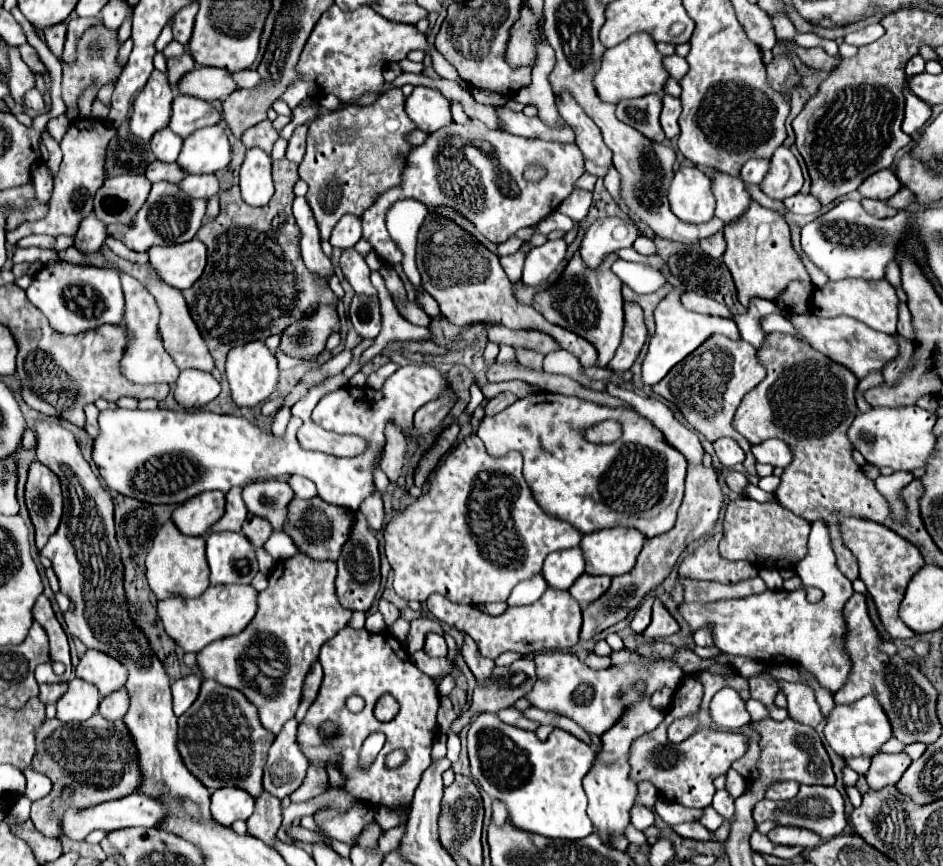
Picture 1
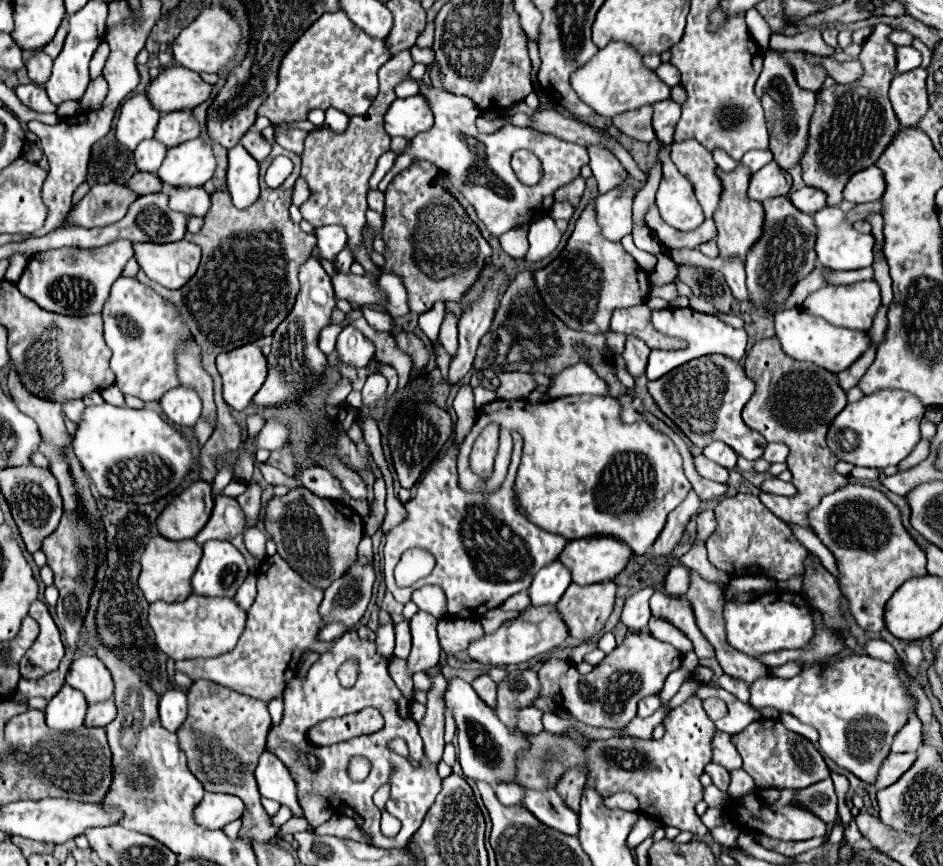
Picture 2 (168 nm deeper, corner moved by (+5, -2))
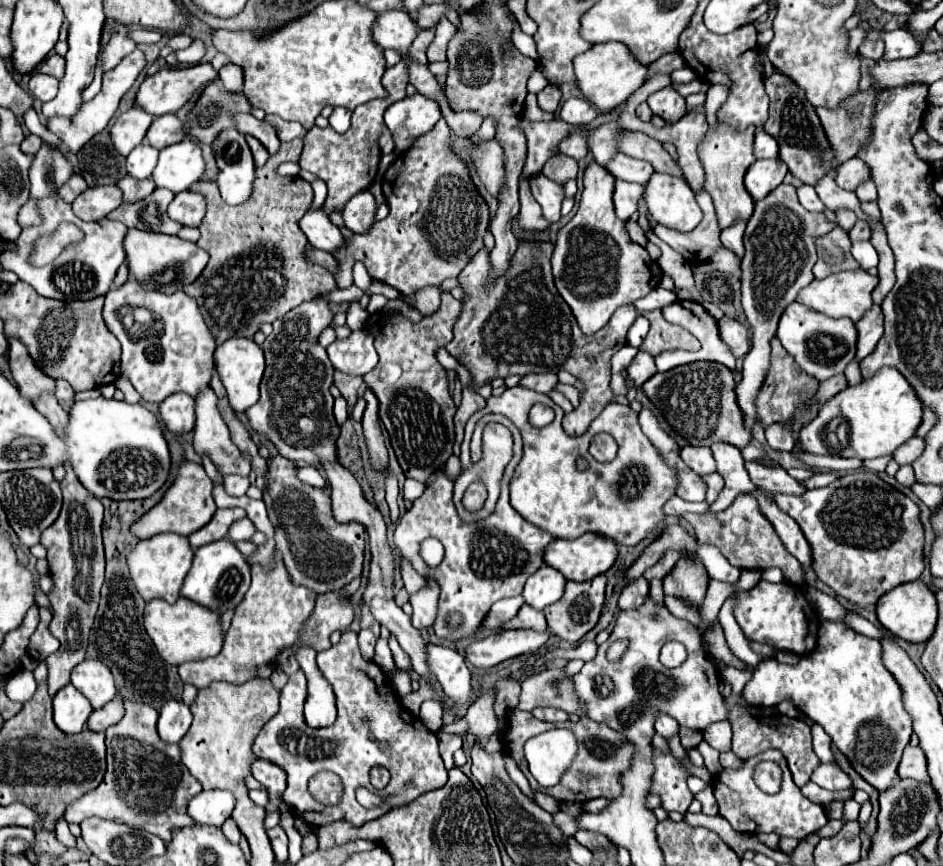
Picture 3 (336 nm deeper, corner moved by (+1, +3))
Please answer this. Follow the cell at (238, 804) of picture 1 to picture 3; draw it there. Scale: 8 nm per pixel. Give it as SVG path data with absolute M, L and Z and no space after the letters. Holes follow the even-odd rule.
M202 791L188 803L188 815L198 825L220 827L234 811L234 795L230 791Z

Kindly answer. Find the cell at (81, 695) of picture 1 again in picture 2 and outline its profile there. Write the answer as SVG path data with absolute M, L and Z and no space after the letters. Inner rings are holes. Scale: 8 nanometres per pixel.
M64 684L62 690L48 702L46 724L62 732L80 728L84 724L86 708L88 708L86 698L78 690Z

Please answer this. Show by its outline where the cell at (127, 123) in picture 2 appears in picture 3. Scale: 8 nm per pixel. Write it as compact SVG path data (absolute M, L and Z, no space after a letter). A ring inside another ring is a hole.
M132 107L126 113L122 113L110 129L110 137L112 137L116 151L126 157L136 145L140 145L144 141L144 135L152 119L154 117L150 117L150 113L138 107Z

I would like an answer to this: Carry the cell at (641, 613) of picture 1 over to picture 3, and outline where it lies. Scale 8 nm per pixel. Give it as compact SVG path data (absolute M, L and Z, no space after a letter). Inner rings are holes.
M644 577L634 579L622 589L622 593L618 597L618 607L620 609L634 609L644 601L646 595L648 595L648 581Z

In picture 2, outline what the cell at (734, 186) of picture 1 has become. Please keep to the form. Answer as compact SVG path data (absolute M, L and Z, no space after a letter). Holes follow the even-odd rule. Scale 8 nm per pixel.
M686 140L672 144L670 158L676 168L694 184L694 192L702 204L704 216L712 218L720 206L722 196L722 180L716 174L718 166L712 154L706 152L706 148L702 148L702 144L696 140Z

